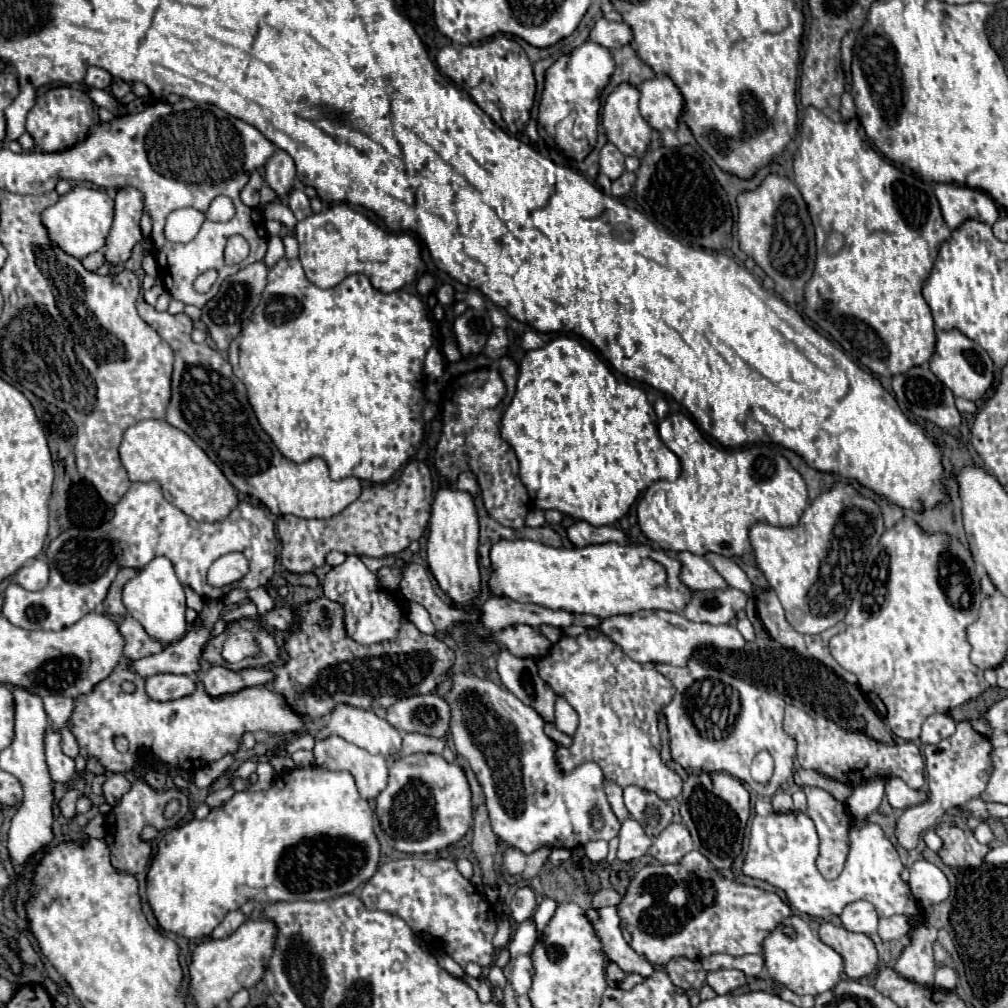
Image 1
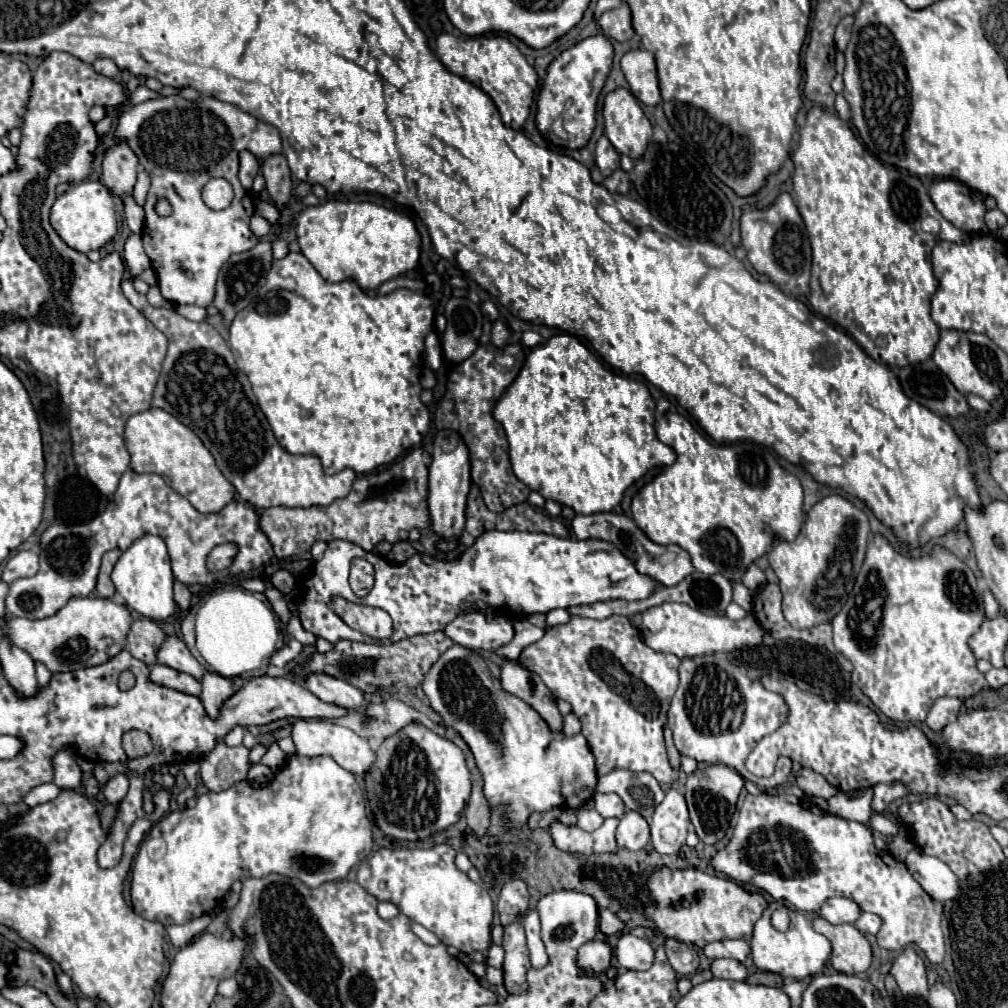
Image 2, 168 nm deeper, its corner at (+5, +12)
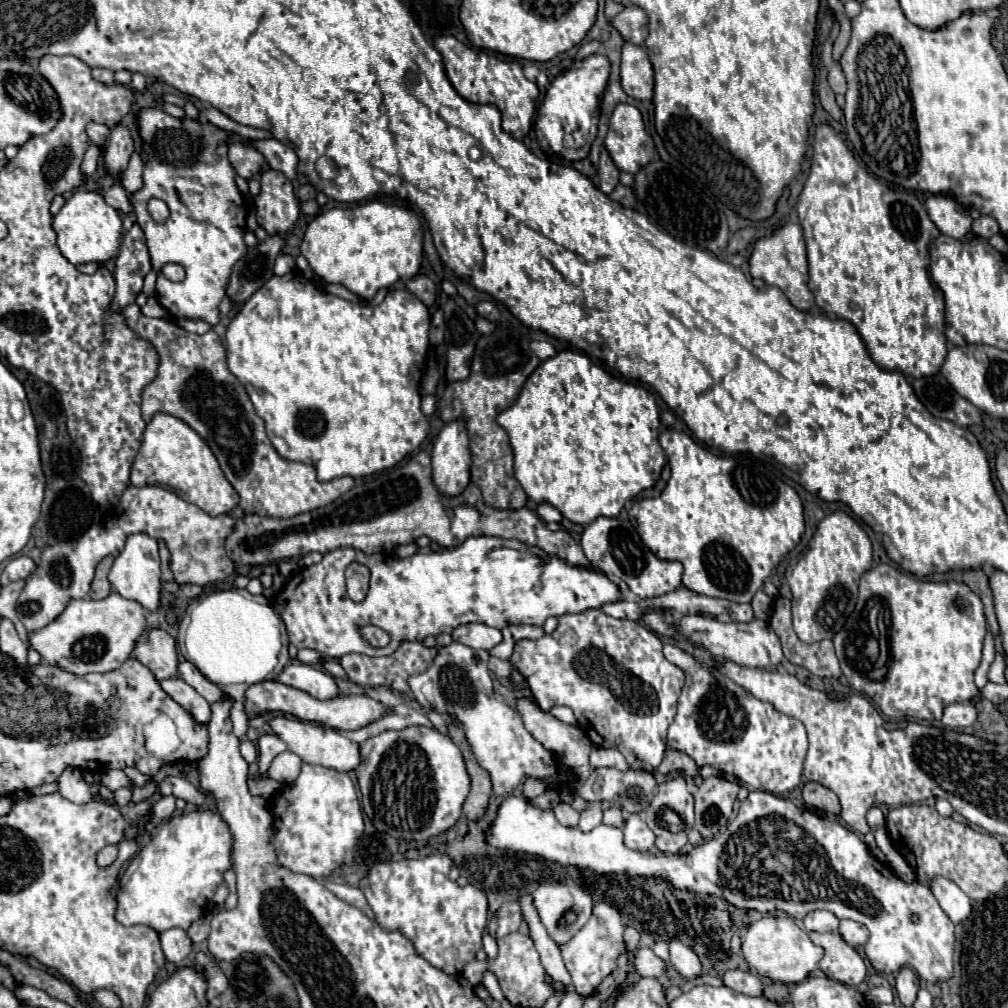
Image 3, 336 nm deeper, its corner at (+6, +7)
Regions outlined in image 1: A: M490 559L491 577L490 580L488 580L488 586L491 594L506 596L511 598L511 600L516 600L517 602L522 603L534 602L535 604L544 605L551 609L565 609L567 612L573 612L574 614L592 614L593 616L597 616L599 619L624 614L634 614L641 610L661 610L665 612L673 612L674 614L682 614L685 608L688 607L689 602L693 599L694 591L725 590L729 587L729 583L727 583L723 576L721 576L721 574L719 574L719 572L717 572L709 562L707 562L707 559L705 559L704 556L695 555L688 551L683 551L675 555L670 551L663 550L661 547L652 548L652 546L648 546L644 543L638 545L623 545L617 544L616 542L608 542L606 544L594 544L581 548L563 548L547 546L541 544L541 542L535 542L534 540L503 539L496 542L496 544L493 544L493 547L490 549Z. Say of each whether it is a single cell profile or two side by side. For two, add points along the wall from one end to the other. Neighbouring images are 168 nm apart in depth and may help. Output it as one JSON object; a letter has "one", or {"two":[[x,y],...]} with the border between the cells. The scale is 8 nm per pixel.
{"A":{"two":[[676,555],[681,564],[680,578],[694,590]]}}

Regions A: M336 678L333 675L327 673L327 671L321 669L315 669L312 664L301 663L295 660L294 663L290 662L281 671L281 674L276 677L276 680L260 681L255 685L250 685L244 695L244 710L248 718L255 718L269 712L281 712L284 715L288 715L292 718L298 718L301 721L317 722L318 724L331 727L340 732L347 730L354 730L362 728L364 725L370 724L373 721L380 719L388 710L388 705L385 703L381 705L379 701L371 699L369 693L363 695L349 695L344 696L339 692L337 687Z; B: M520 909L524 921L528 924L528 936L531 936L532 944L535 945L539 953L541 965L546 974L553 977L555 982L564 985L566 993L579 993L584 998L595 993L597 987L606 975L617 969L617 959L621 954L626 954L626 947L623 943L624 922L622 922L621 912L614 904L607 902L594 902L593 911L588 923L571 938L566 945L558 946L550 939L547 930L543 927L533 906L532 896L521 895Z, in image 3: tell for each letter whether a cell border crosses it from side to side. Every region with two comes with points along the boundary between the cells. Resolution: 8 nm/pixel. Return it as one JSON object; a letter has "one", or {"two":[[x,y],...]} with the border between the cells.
{"A":{"two":[[276,680],[308,692],[320,700],[333,698],[340,694]]},"B":{"two":[[560,946],[559,949],[564,967],[570,975],[571,984],[576,991]]}}

